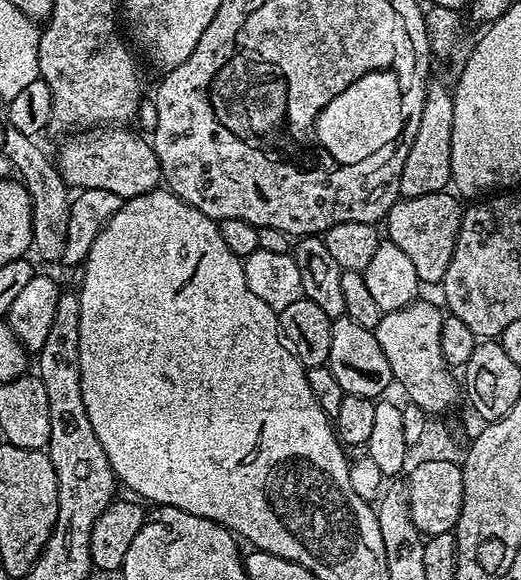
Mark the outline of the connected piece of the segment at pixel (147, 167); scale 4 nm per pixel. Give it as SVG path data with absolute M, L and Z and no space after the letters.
M99 127L94 131L84 132L82 135L71 135L67 142L59 149L57 166L60 175L64 178L72 190L81 189L104 189L113 191L113 195L124 199L136 197L142 193L152 193L154 189L160 188L163 181L163 172L157 163L155 148L146 136L138 132L130 133L127 127Z

